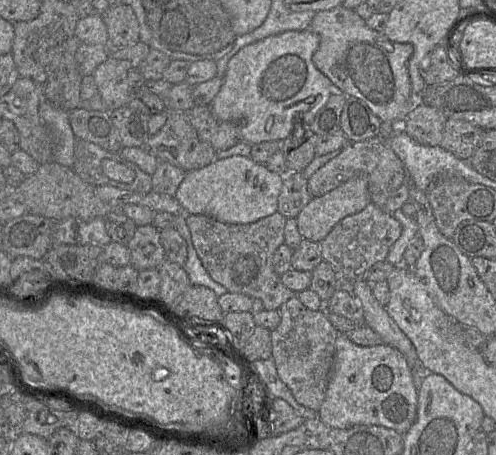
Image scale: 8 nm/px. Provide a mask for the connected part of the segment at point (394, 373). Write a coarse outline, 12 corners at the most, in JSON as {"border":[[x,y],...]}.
{"border":[[345,333],[318,418],[405,434],[418,384],[400,351]]}

